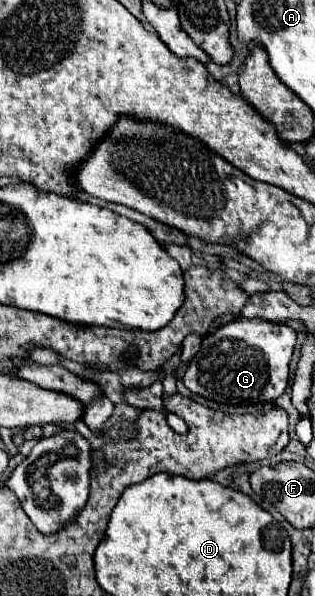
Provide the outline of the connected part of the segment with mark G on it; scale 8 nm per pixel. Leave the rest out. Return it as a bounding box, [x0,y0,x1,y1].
[183,317,295,405]

